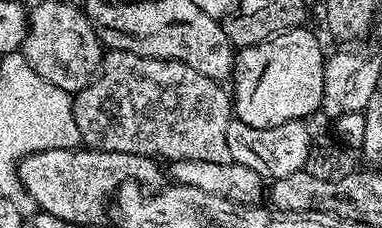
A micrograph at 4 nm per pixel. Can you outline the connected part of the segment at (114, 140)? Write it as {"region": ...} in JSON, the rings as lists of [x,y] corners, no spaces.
{"region":[[[111,50],[99,65],[99,75],[89,86],[74,93],[71,102],[73,118],[77,122],[80,141],[86,147],[96,148],[98,152],[137,154],[162,158],[167,162],[196,159],[229,163],[232,159],[225,142],[225,130],[233,118],[233,100],[228,89],[226,92],[223,87],[220,81],[176,60],[158,60]]]}

